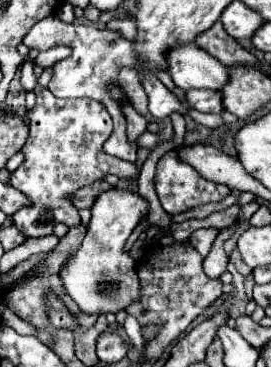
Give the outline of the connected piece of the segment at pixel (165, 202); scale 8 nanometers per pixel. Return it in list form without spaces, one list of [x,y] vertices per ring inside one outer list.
[[[176,150],[166,153],[157,163],[157,171],[154,176],[154,188],[164,210],[168,214],[180,214],[186,212],[198,204],[210,204],[210,202],[220,202],[222,198],[226,198],[230,194],[228,186],[222,184],[214,184],[206,178],[202,178],[194,168],[186,166],[184,162],[180,162],[176,156]]]

